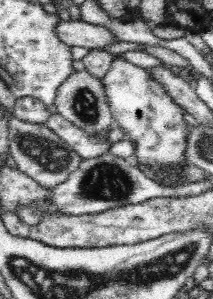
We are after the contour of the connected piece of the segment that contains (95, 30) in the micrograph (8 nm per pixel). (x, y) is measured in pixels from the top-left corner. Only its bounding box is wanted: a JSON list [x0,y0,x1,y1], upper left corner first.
[56,21,118,50]

